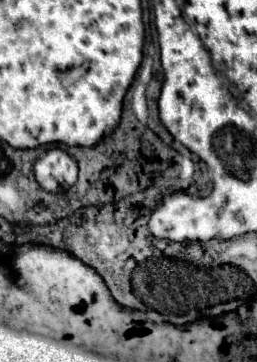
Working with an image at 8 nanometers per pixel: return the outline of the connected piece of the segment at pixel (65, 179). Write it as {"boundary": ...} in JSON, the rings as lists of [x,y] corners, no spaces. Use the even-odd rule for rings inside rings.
{"boundary":[[[52,149],[34,165],[38,185],[48,193],[68,191],[78,177],[76,161],[62,149]]]}

